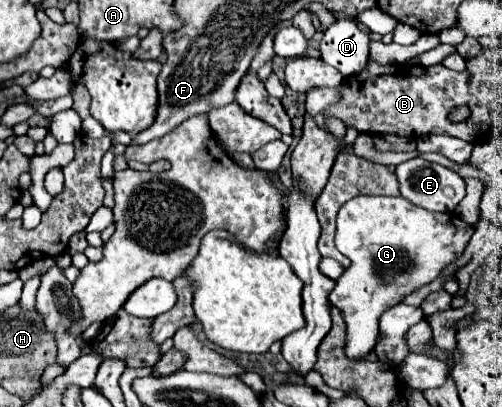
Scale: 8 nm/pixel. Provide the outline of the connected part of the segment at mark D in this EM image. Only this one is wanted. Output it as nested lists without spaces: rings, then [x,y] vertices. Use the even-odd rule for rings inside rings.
[[[336,20],[320,42],[322,60],[338,68],[344,76],[362,72],[368,64],[368,34],[362,32],[352,20]]]

